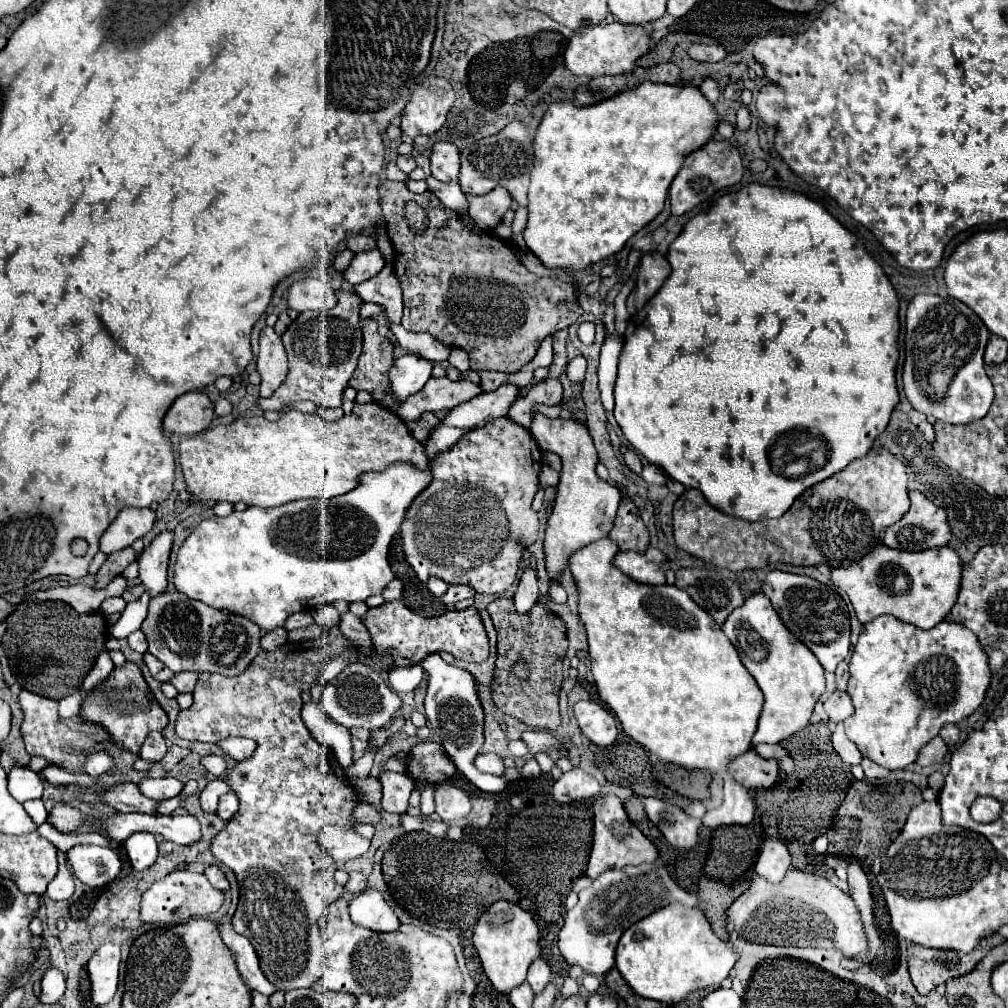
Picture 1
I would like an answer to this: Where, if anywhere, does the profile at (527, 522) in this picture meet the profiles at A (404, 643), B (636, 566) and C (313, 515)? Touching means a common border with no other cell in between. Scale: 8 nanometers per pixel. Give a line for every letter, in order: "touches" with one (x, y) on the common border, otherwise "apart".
A: touches (418, 614)
B: apart
C: touches (415, 497)

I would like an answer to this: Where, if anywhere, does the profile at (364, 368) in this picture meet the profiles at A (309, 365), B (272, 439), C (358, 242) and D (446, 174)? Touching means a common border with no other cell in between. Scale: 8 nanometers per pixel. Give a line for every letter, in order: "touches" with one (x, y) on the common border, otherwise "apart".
A: touches (360, 352)
B: touches (385, 406)
C: apart
D: apart

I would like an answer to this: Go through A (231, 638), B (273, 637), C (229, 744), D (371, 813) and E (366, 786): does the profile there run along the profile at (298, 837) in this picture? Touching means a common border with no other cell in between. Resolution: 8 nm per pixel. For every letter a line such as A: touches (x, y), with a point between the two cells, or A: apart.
A: touches (229, 675)
B: touches (274, 649)
C: touches (244, 737)
D: touches (354, 810)
E: touches (354, 786)

